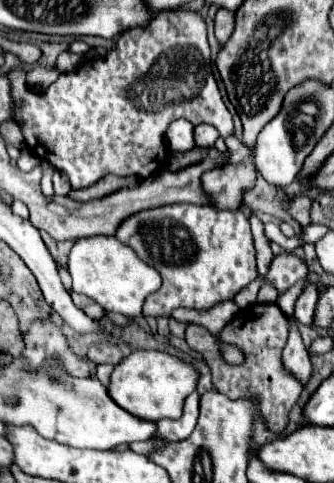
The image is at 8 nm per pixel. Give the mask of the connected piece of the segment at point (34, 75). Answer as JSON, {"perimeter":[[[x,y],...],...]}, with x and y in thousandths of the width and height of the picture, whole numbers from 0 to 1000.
{"perimeter":[[[108,135],[90,151],[84,151],[84,159],[78,159],[78,168],[84,168],[84,180],[90,184],[102,184],[102,188],[138,188],[168,164],[174,164],[174,143],[150,143],[150,139],[126,139],[126,135]]]}

